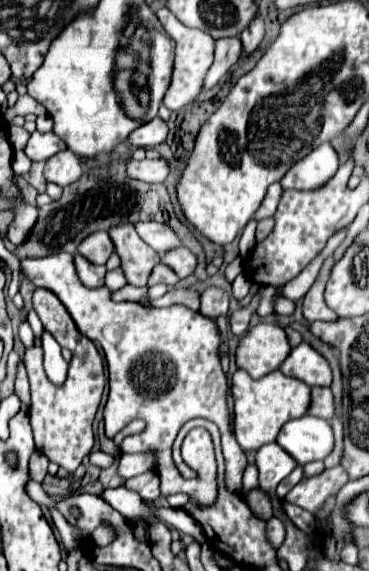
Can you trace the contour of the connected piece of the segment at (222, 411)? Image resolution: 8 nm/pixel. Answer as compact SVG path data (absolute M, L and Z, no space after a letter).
M61 252L61 254L51 254L51 256L35 258L35 260L31 260L31 258L29 258L29 260L21 260L21 268L23 268L23 274L25 274L25 276L27 276L27 278L35 284L35 286L47 288L47 290L51 290L53 294L57 294L57 298L59 298L59 300L67 306L67 312L71 314L71 318L73 318L73 322L77 324L79 332L81 332L83 336L87 336L89 340L97 342L97 344L103 348L105 358L107 358L107 368L109 368L109 400L107 400L105 410L103 410L103 420L105 420L105 436L107 436L107 438L113 438L115 434L121 431L123 427L134 419L139 418L147 422L147 426L145 426L145 430L143 430L141 434L133 434L133 436L127 436L127 438L123 440L123 444L119 446L119 448L121 448L119 452L123 452L123 454L125 454L125 452L153 452L153 454L155 454L155 472L157 472L157 476L159 476L159 480L161 480L161 494L163 494L163 496L177 494L177 492L187 492L189 497L197 500L199 504L203 506L211 505L213 502L203 504L203 500L201 500L201 496L199 496L199 494L201 494L201 490L191 488L191 486L193 486L193 480L195 479L183 478L183 476L179 474L179 470L175 468L173 460L171 460L171 444L173 444L173 440L176 439L179 430L181 430L187 420L201 416L201 418L207 418L207 420L211 420L211 422L214 422L217 426L219 426L221 440L223 440L223 450L225 450L225 468L227 468L227 472L225 472L225 484L227 484L227 490L229 490L229 492L237 492L237 490L241 490L241 478L243 478L243 470L245 470L245 466L247 466L247 458L245 458L245 452L241 450L241 446L237 444L237 440L233 438L233 434L231 434L231 430L229 430L227 378L225 378L225 372L223 372L221 362L219 362L219 344L221 344L221 340L219 340L219 334L217 334L215 324L213 324L207 316L197 314L197 312L189 310L189 308L187 308L187 306L183 306L183 304L173 304L173 306L167 306L167 308L147 308L147 306L143 306L143 304L139 304L139 302L113 302L113 300L111 300L111 292L109 292L109 288L107 288L107 286L101 286L101 288L87 288L87 286L79 280L79 276L77 276L77 272L75 272L75 264L73 264L73 254L65 254L65 252Z

